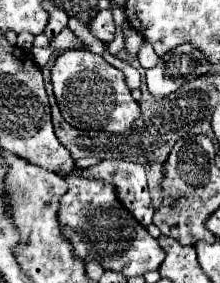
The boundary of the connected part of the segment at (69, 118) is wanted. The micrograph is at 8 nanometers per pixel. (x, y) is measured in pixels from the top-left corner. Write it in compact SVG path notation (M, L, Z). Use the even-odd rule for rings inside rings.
M66 50L52 66L54 96L64 120L76 128L106 130L120 134L140 116L138 102L130 96L122 70L108 64L102 56L90 50Z

